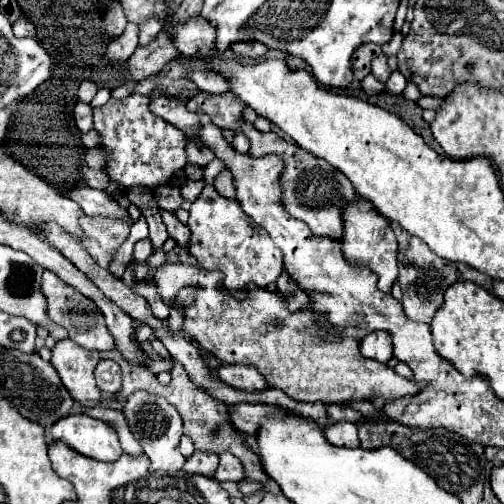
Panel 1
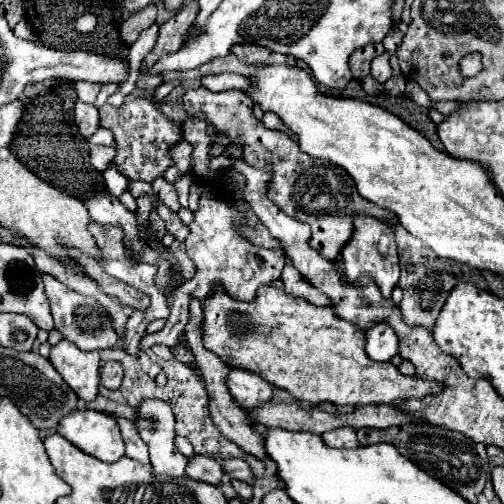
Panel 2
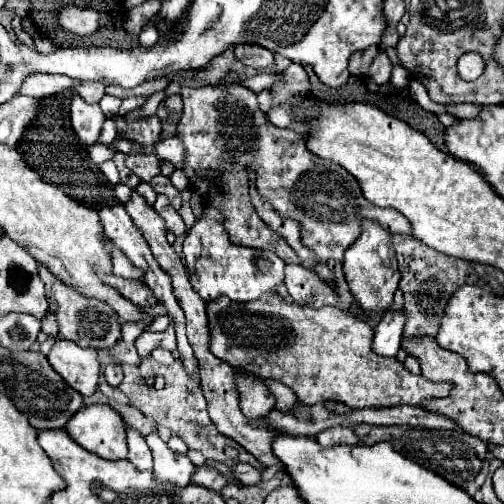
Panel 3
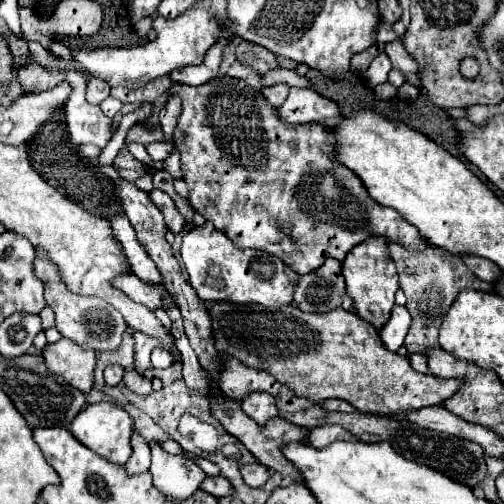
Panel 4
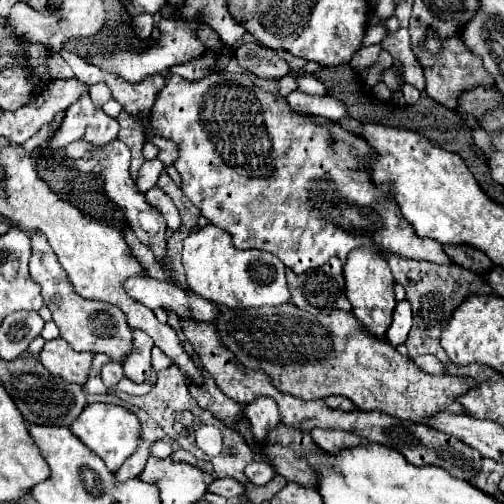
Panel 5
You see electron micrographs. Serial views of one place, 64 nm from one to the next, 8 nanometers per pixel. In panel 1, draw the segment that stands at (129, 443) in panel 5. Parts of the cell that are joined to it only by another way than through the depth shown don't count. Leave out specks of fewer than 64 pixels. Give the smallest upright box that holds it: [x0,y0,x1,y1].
[48,414,122,462]

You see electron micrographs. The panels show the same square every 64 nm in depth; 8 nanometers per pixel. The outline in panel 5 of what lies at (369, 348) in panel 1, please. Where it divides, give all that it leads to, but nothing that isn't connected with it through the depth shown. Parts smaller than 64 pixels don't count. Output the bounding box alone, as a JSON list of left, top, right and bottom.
[386,300,412,346]

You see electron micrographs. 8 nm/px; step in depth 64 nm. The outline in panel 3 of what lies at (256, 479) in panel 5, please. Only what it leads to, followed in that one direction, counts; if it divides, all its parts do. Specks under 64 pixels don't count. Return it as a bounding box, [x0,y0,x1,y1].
[232,462,260,486]

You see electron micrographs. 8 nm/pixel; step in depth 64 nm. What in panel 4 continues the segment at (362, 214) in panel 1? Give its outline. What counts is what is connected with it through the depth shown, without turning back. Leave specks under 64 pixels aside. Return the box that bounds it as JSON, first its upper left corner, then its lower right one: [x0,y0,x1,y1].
[342,236,398,330]

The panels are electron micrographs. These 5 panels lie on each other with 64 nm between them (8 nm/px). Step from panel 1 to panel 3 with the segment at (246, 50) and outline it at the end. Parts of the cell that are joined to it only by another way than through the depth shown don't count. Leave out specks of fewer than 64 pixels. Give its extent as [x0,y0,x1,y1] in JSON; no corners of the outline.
[234,44,274,68]

